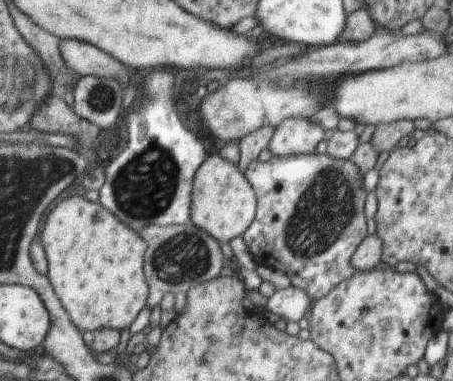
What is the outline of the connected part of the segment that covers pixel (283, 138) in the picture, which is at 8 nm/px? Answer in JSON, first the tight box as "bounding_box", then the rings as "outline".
{"bounding_box":[268,119,332,157],"outline":[[[286,119],[273,129],[268,151],[274,157],[294,157],[314,152],[318,143],[327,140],[332,131],[307,119]]]}

